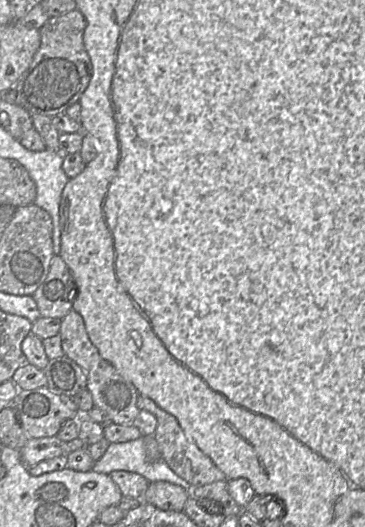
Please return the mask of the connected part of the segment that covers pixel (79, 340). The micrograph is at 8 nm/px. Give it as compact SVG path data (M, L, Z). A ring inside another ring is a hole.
M74 309L61 319L58 335L61 338L64 355L77 363L86 373L86 388L91 393L94 407L106 412L114 424L137 427L142 436L154 435L157 426L156 417L137 407L139 396L137 389L130 381L124 379L111 363L102 358L88 337L82 316Z

